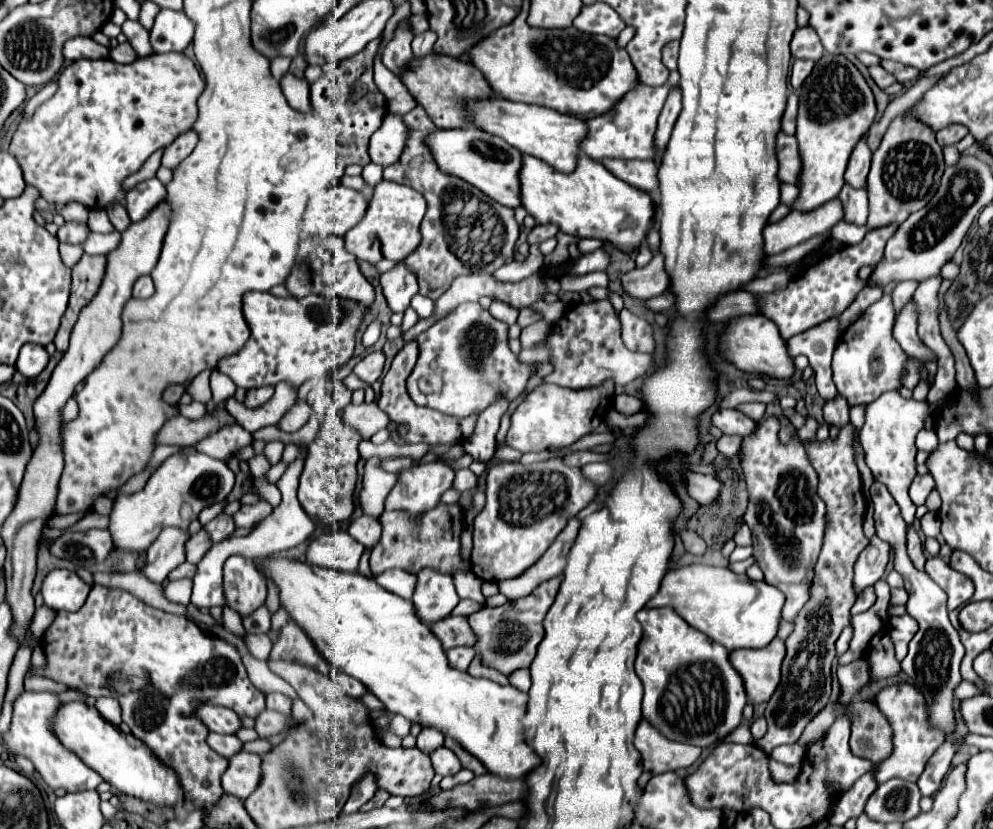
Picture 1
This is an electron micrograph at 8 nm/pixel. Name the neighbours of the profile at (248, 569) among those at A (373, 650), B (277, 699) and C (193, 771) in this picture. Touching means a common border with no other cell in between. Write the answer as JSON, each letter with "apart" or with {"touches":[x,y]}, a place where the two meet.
{"A":{"touches":[261,570]},"B":"apart","C":"apart"}

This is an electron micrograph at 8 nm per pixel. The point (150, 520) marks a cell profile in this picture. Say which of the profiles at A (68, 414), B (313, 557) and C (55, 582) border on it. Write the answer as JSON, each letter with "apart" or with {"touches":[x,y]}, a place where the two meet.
{"A":"apart","B":"apart","C":"apart"}

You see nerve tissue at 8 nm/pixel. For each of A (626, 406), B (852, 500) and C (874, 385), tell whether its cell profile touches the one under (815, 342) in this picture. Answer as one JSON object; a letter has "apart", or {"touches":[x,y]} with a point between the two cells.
{"A":"apart","B":"apart","C":{"touches":[831,366]}}

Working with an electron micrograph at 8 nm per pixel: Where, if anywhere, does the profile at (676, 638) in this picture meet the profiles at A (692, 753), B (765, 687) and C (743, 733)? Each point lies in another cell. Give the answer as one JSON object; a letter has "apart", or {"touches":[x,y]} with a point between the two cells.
{"A":{"touches":[666,737]},"B":{"touches":[740,676]},"C":{"touches":[732,731]}}

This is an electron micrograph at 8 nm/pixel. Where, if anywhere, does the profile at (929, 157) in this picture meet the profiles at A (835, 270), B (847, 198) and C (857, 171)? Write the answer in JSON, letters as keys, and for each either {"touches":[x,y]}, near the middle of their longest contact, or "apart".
{"A":{"touches":[883,226]},"B":{"touches":[868,207]},"C":{"touches":[869,167]}}

